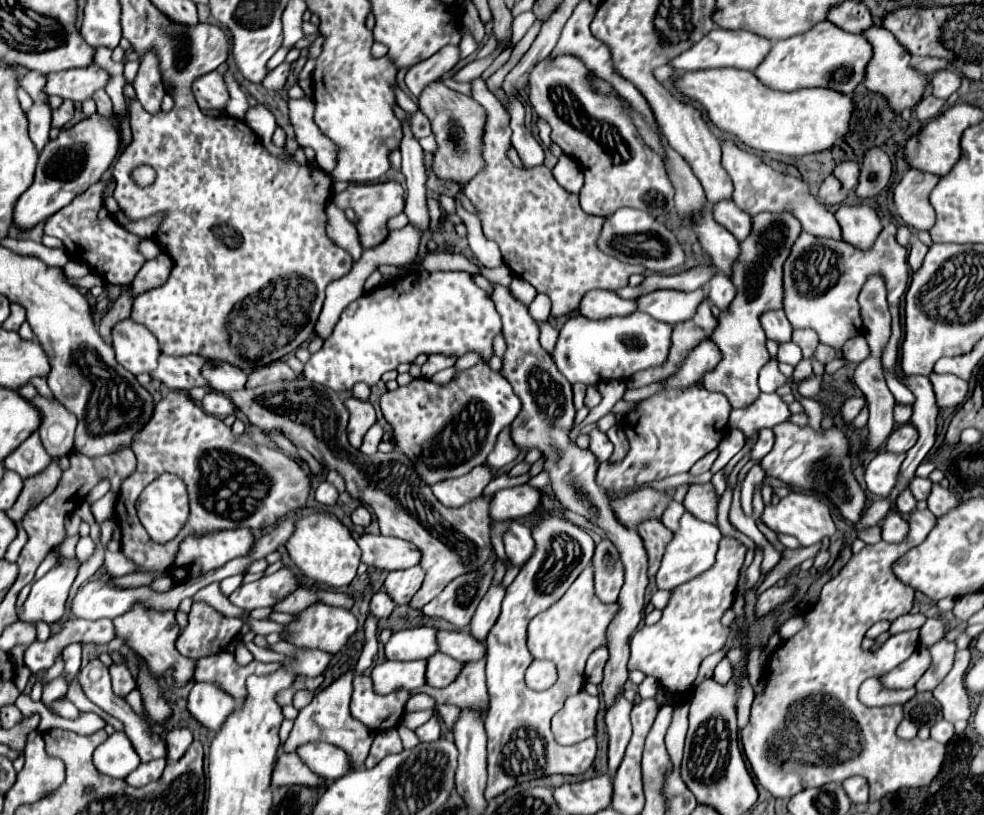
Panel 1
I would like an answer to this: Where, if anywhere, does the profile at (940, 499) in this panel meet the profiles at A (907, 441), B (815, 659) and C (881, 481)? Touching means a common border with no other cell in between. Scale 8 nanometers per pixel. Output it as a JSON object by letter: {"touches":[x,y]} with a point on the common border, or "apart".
{"A":"apart","B":{"touches":[931,512]},"C":"apart"}

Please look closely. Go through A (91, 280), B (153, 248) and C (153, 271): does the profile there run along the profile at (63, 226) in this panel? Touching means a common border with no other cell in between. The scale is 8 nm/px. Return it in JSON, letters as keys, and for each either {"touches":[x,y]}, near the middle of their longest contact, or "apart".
{"A":{"touches":[99,275]},"B":{"touches":[140,252]},"C":{"touches":[137,273]}}

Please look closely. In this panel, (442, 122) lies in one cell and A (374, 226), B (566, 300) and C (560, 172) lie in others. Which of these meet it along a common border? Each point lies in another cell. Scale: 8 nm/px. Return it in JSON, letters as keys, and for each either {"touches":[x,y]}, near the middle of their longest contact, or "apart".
{"A":"apart","B":{"touches":[482,140]},"C":"apart"}

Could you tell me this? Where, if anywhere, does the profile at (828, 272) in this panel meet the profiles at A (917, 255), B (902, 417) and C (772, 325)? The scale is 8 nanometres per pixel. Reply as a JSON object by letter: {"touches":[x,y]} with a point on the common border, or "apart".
{"A":{"touches":[907,263]},"B":{"touches":[904,404]},"C":{"touches":[788,319]}}

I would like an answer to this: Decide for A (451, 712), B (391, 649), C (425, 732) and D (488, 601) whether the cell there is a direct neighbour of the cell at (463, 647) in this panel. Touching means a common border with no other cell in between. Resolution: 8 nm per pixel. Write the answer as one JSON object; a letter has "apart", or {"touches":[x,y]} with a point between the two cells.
{"A":"apart","B":{"touches":[436,642]},"C":"apart","D":{"touches":[474,637]}}

